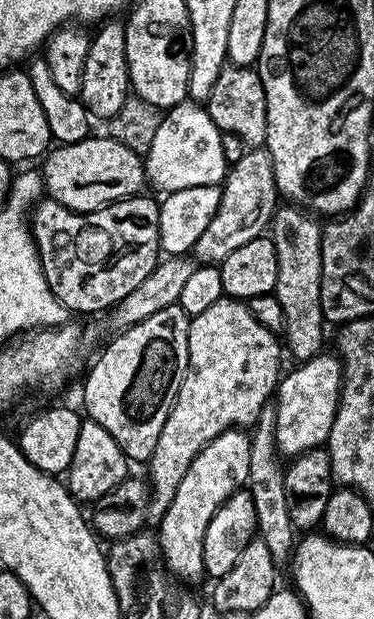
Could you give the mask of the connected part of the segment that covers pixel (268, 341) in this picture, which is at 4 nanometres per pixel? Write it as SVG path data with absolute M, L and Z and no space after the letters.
M223 296L220 300L216 300L216 304L212 304L212 308L206 309L204 312L193 315L190 319L190 327L188 328L188 364L184 380L180 384L180 392L176 396L176 400L172 404L172 412L168 412L168 420L164 420L164 428L160 428L160 440L156 440L156 448L152 452L148 463L148 485L150 487L150 507L146 513L147 519L151 523L157 524L161 522L164 512L168 512L168 504L172 504L172 496L176 496L176 488L180 488L180 480L184 480L185 474L188 473L188 467L192 465L192 460L196 460L196 456L200 456L200 452L212 440L216 440L216 436L220 436L220 432L232 430L235 428L253 427L261 410L271 401L272 395L275 393L276 387L280 381L280 369L278 370L278 350L280 354L280 342L276 339L275 331L269 330L264 324L260 324L260 320L256 320L256 316L250 310L249 305L245 301L236 298L227 298Z

